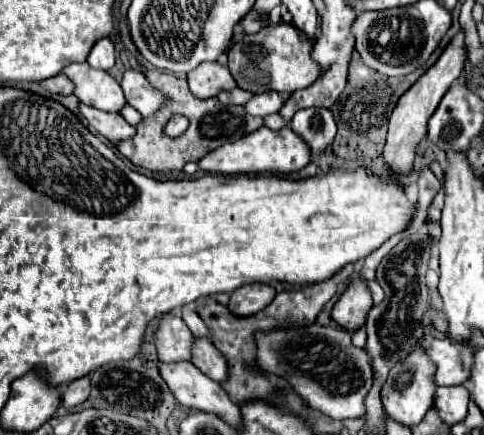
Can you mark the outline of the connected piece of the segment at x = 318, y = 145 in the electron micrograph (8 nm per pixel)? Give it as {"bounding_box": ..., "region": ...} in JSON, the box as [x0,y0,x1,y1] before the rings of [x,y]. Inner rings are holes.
{"bounding_box":[290,107,336,153],"region":[[[310,107],[298,111],[292,117],[290,127],[310,145],[312,153],[324,151],[334,141],[336,135],[334,117],[330,109],[322,109],[322,107]]]}

